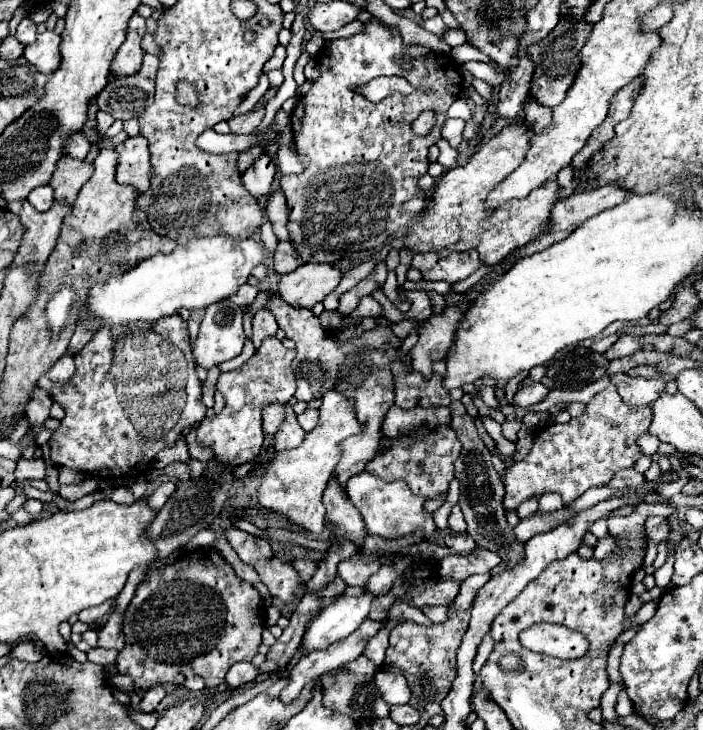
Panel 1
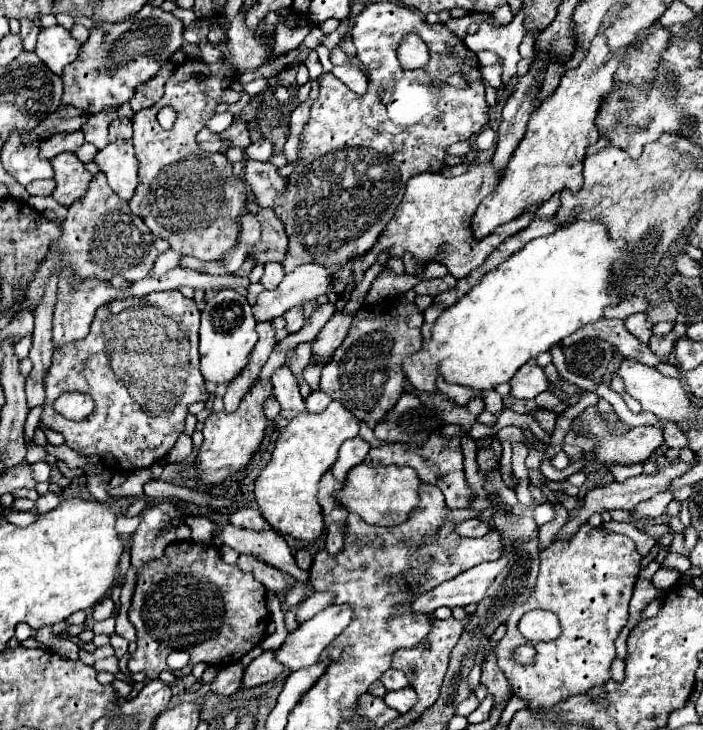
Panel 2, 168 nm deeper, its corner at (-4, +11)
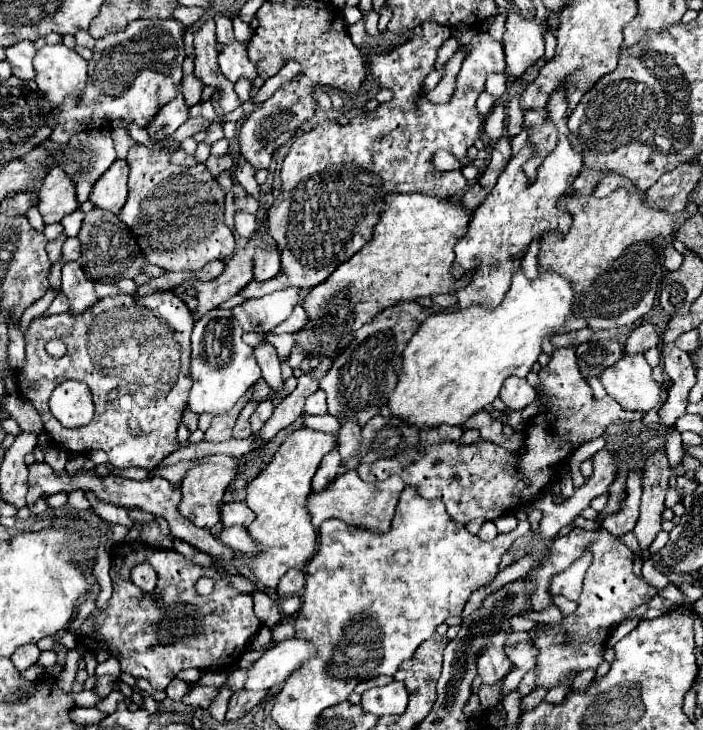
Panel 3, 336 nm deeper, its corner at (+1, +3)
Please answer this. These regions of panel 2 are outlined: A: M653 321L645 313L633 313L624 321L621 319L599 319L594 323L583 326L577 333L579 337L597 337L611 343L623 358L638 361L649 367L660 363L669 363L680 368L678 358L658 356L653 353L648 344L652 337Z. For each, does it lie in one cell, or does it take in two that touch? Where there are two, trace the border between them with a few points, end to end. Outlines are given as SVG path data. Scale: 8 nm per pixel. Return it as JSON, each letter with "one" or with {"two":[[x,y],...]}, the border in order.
{"A":{"two":[[624,321],[624,326],[647,344]]}}

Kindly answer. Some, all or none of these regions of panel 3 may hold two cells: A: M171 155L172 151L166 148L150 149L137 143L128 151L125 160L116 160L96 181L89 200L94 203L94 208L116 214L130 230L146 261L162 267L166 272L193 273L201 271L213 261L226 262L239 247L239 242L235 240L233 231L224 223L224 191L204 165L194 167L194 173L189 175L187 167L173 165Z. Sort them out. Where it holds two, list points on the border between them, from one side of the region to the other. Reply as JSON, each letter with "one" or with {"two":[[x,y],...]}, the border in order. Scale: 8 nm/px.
{"A":{"two":[[125,159],[129,168],[126,173],[127,194],[126,200],[117,215]]}}

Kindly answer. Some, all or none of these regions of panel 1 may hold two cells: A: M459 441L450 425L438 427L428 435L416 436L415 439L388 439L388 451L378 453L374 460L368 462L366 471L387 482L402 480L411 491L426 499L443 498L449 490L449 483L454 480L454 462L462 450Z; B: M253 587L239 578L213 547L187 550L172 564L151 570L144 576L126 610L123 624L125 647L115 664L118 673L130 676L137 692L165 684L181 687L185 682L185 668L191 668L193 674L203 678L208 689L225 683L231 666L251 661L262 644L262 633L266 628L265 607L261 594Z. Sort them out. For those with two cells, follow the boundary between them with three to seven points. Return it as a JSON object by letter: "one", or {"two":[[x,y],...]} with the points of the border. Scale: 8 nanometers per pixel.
{"A":"one","B":"one"}

